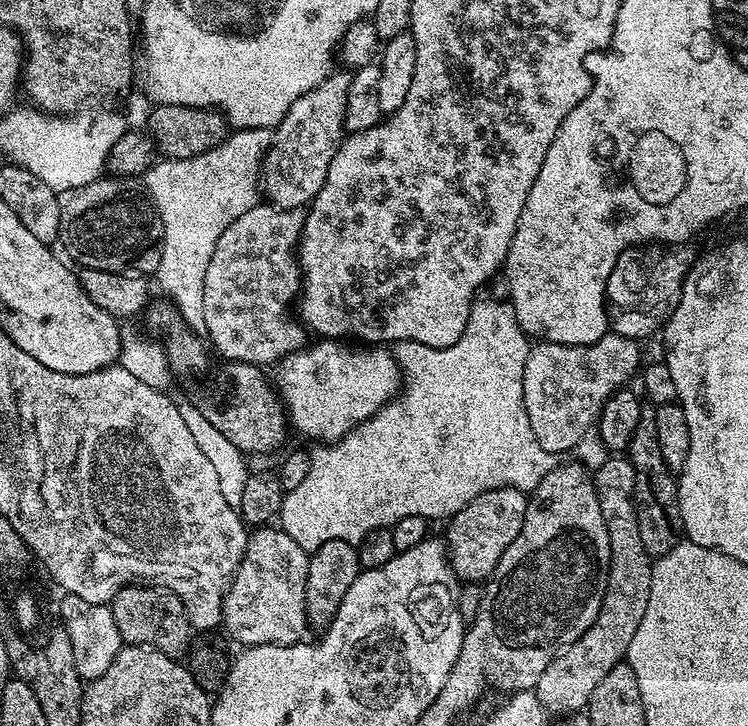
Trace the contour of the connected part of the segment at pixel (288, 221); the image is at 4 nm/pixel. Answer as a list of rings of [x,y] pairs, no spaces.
[[[261,202],[255,208],[246,210],[242,218],[230,222],[230,226],[222,230],[222,238],[218,238],[214,246],[214,258],[210,258],[210,266],[206,266],[202,306],[204,332],[211,347],[215,351],[217,348],[224,355],[225,361],[241,360],[247,364],[272,366],[283,360],[288,353],[305,347],[304,325],[299,319],[292,317],[291,320],[288,317],[288,307],[291,304],[293,307],[302,287],[298,259],[302,233],[304,233],[304,212],[301,209],[277,208],[276,205],[267,202]]]

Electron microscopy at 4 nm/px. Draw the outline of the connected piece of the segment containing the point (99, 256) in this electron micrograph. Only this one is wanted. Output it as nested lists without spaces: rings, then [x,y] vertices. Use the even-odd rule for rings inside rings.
[[[101,178],[86,186],[61,192],[58,195],[58,210],[60,211],[59,243],[64,243],[65,250],[77,260],[80,268],[129,274],[154,274],[158,270],[164,253],[162,218],[156,212],[152,197],[135,179]]]

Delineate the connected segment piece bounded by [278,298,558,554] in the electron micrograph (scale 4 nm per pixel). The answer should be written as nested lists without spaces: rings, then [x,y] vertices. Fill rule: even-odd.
[[[483,298],[473,300],[466,330],[462,338],[454,342],[454,346],[431,348],[422,346],[422,342],[399,341],[395,345],[394,355],[400,363],[400,375],[404,379],[402,391],[390,403],[378,409],[370,419],[362,421],[357,428],[351,428],[341,440],[325,443],[317,447],[320,448],[317,452],[311,453],[310,474],[306,474],[306,479],[300,485],[294,486],[294,490],[284,494],[278,517],[279,527],[283,528],[286,534],[290,534],[290,538],[294,538],[294,542],[298,542],[298,546],[302,546],[304,552],[311,554],[318,550],[318,546],[322,546],[322,542],[345,540],[356,544],[366,534],[370,534],[370,530],[391,528],[402,518],[423,516],[425,520],[435,522],[443,516],[454,517],[467,504],[474,502],[474,498],[495,488],[517,488],[522,493],[531,493],[532,489],[540,485],[542,478],[546,478],[546,474],[550,474],[550,470],[556,468],[558,456],[557,453],[542,450],[538,438],[534,438],[534,430],[530,430],[530,418],[526,414],[526,406],[522,398],[522,374],[526,370],[529,351],[530,337],[522,330],[522,326],[518,326],[518,318],[514,314],[511,303],[504,301],[503,304],[500,300],[483,300]]]

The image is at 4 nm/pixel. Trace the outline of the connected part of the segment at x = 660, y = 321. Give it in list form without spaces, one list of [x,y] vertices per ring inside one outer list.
[[[656,246],[647,250],[641,250],[639,247],[627,248],[618,258],[618,262],[614,262],[614,270],[610,270],[610,278],[606,282],[604,298],[610,328],[615,335],[644,342],[647,336],[652,336],[655,332],[657,335],[663,329],[669,314],[678,306],[678,298],[684,289],[684,280],[690,275],[690,259],[688,260],[686,253],[680,251],[684,250],[661,250]]]

